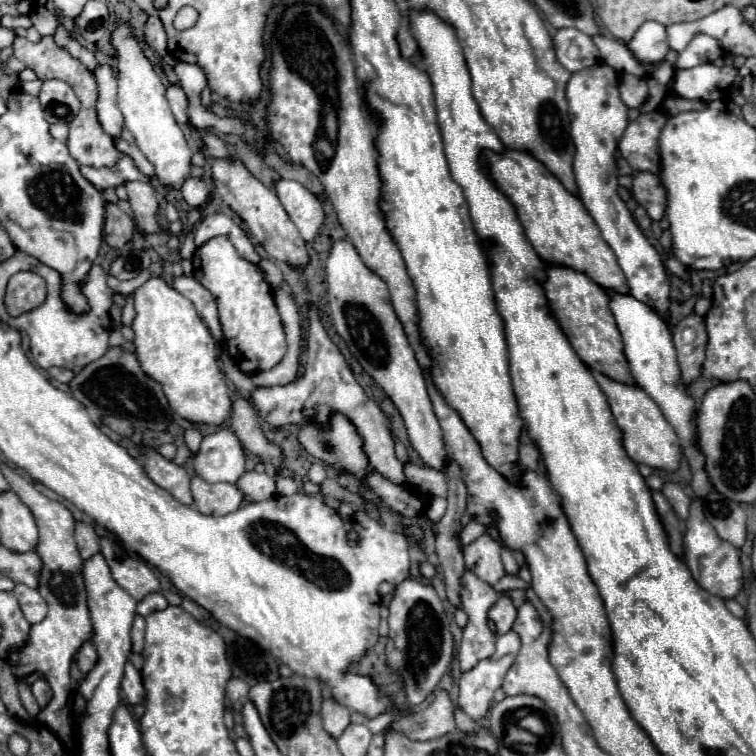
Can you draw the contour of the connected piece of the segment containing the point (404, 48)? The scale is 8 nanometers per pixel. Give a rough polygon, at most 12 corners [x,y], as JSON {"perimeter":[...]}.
{"perimeter":[[408,25],[398,29],[398,45],[404,59],[418,53],[414,37]]}

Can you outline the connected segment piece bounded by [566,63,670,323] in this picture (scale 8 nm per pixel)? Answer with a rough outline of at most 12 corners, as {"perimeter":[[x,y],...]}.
{"perimeter":[[606,63],[566,85],[580,199],[630,295],[668,323],[664,263],[618,195],[630,123]]}

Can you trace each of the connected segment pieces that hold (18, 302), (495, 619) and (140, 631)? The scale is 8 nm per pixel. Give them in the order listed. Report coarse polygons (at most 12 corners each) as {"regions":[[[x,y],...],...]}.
{"regions":[[[32,271],[10,277],[6,311],[20,317],[46,299],[46,283]],[[498,597],[488,613],[496,635],[508,633],[516,607],[508,597]],[[136,615],[132,625],[132,651],[142,653],[144,617]]]}

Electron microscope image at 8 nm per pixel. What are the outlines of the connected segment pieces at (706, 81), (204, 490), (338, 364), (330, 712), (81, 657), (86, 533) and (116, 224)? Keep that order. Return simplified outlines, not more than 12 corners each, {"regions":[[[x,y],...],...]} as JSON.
{"regions":[[[712,63],[676,71],[674,91],[684,99],[726,97],[736,67]],[[190,477],[190,507],[204,515],[228,515],[244,499],[230,483]],[[310,309],[306,375],[252,391],[270,427],[340,411],[368,467],[404,483],[386,415]],[[324,699],[320,715],[334,739],[350,725],[350,711]],[[90,641],[76,655],[82,673],[96,665],[96,647]],[[76,521],[74,537],[82,559],[100,551],[92,523]],[[106,203],[104,239],[124,247],[134,221],[116,205]]]}

